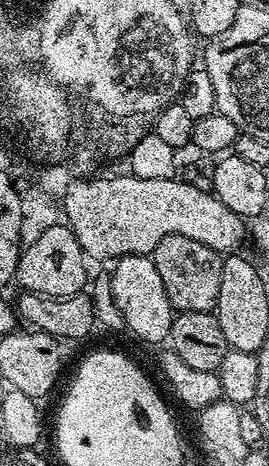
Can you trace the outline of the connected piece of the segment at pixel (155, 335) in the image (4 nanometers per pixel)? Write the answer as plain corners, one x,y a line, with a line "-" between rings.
132,254
126,258
116,259
112,263
111,273
113,277
111,288
114,292
115,304
118,305
125,321
125,330
145,342
164,343
171,332
175,311
167,300
167,291
163,288
159,268
155,268
152,257

